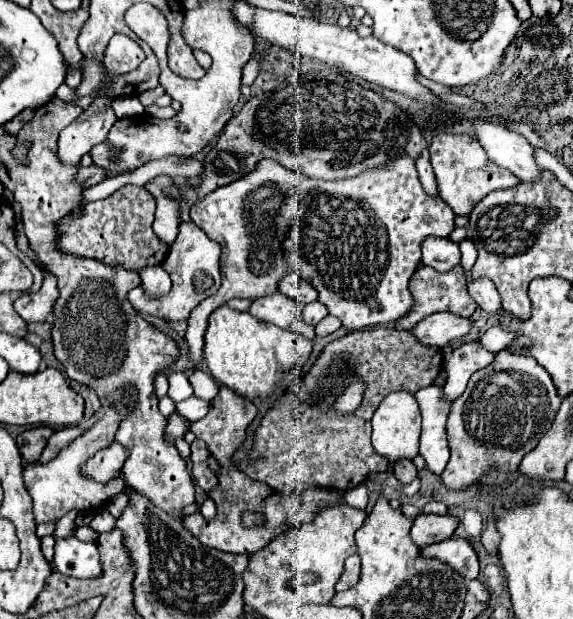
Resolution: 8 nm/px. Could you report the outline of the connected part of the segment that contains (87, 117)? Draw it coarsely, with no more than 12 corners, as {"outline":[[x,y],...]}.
{"outline":[[111,100],[93,106],[59,134],[59,160],[77,166],[107,140],[117,116]]}

